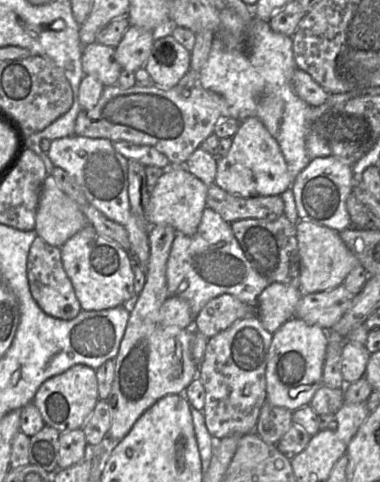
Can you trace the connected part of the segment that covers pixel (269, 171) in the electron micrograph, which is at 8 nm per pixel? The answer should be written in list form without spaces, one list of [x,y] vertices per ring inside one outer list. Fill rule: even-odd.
[[[248,117],[240,122],[228,153],[218,158],[215,183],[226,192],[243,198],[280,196],[291,188],[293,180],[279,144],[259,118]]]

